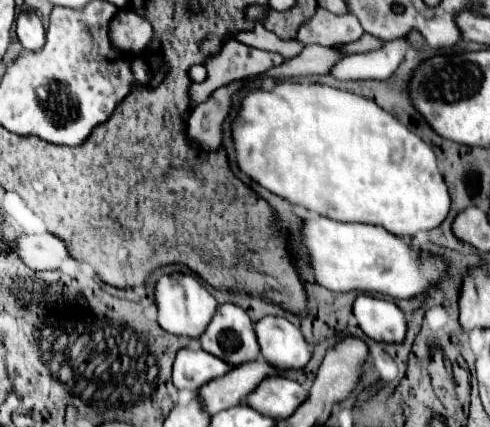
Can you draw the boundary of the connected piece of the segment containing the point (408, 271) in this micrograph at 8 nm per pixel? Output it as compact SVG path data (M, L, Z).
M322 216L306 218L302 220L302 244L308 252L308 264L316 282L332 292L368 290L394 298L414 298L428 292L432 280L438 282L446 268L442 258L414 258L410 246L402 238L372 224L346 224Z

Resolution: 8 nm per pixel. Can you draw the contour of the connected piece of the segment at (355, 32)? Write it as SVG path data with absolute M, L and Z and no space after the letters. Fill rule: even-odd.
M318 8L316 16L312 16L312 20L300 26L296 40L302 42L304 46L308 44L336 46L336 44L356 42L360 36L362 36L362 26L354 16L350 14L338 16L324 8Z

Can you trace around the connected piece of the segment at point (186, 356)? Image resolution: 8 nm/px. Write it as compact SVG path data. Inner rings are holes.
M182 348L176 354L172 380L178 390L198 392L204 384L218 376L224 376L230 370L230 364L224 364L224 360L204 352L202 348Z

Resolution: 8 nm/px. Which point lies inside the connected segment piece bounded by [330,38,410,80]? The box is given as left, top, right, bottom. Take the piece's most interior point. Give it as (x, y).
(378, 64)

